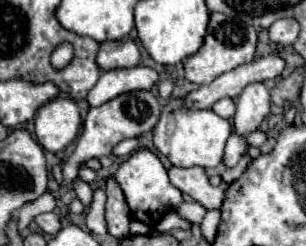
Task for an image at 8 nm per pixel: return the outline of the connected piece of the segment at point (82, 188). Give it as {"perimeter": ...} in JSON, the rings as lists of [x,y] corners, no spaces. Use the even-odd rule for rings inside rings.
{"perimeter":[[[79,177],[73,181],[75,183],[75,193],[77,193],[77,197],[79,197],[79,201],[89,209],[89,205],[91,205],[91,201],[93,201],[93,189],[89,187],[89,183],[85,183],[85,181],[81,181]]]}

